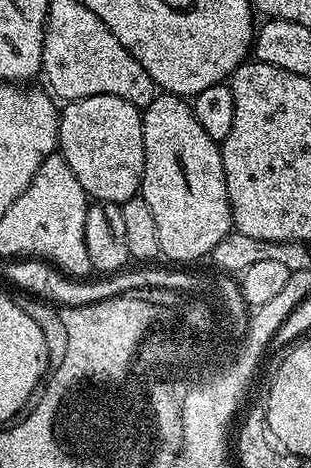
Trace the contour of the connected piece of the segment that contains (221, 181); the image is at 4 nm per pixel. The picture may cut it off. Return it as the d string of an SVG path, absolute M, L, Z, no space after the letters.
M156 94L154 101L142 108L143 140L145 141L145 165L141 198L149 204L153 221L157 225L157 237L161 240L159 254L175 265L191 265L194 259L210 256L211 251L221 241L221 237L231 234L231 206L225 185L225 169L220 144L215 143L205 129L197 122L195 108L186 98Z

